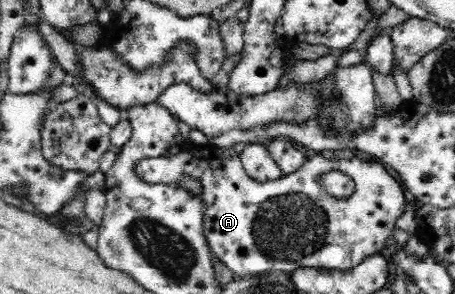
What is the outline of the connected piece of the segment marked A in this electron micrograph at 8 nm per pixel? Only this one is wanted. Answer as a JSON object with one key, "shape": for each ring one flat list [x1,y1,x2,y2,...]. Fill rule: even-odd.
{"shape":[[211,142,210,144,199,145,199,149,194,150,194,152,183,150,181,153,178,153,173,157,152,157,140,159,135,164,133,171,140,180,147,182,148,184,177,183,184,175,190,175,192,179,198,179,198,181,200,181,200,185,202,185,200,194,205,201,204,227,207,243,209,244,209,248,211,249,212,256,215,260,223,263,227,269,236,275,237,278,240,278,240,276,242,276,242,278,247,278,257,274,267,273,272,270,297,270,305,267,311,269,321,267,322,269,337,269,342,271,355,268,364,258,380,253,385,248,388,236,392,235,392,230,396,227,396,220,406,212,406,204,410,199,404,198,404,188,402,188,402,184,400,184,396,178,392,178,392,176,390,176,390,172,388,172,382,161,362,160,362,158,356,158,356,156,352,156,350,160,336,160,333,156,330,158,324,158,324,156,322,156,322,152,318,154,308,152,305,161,302,163,302,166,298,167,298,170,295,170,290,174,282,175,280,178,268,182,258,182,257,179,250,178,250,175,247,175,244,170,240,155,234,151,233,147,222,148],[332,169,342,171,342,173,346,173,354,179,355,190,354,193,348,196,348,198,334,198,333,196,330,196,325,190,323,190,320,183,317,181,322,173,331,171]]}

